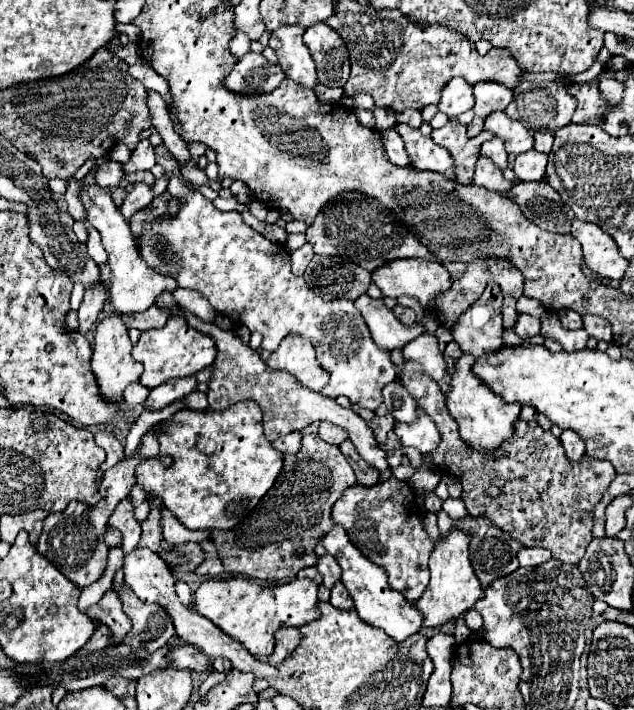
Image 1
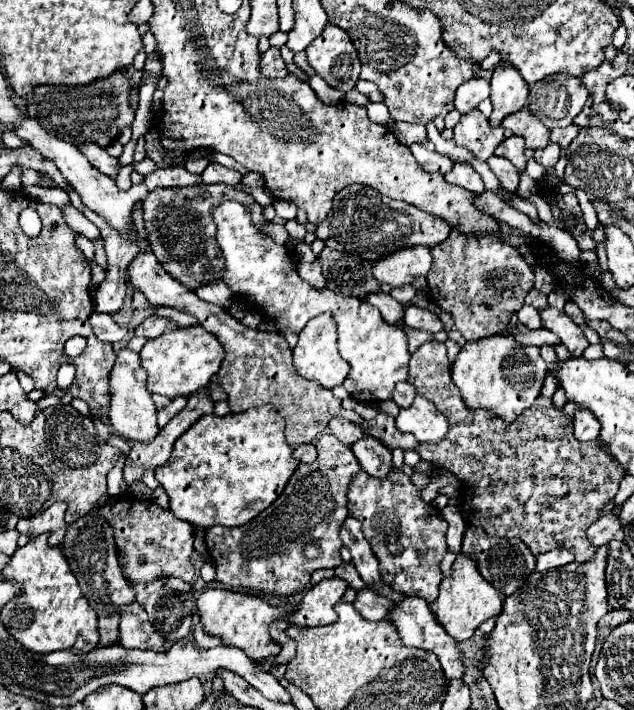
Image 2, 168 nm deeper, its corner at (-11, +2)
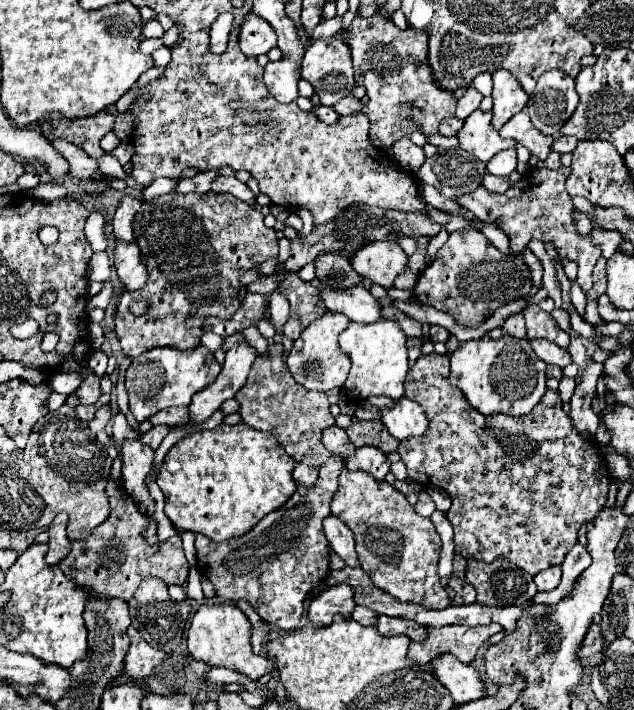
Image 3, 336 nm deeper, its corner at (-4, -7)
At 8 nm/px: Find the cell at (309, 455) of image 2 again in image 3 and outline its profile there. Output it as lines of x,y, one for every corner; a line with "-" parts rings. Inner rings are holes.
297,464
295,470
293,470
293,478
301,484
313,484
317,480
317,468
313,466
307,466
307,464

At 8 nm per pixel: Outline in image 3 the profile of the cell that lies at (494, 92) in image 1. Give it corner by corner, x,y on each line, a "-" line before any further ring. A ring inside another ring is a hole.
497,70
493,74
493,128
501,130
501,126
521,112
529,100
529,96
523,92
521,86
517,86
517,80
509,76
505,70

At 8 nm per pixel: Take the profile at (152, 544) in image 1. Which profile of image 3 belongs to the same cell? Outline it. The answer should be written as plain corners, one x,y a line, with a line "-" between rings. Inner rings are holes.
109,480
107,496
111,509
107,520
99,524
89,538
71,540
71,552
57,564
61,572
81,586
89,586
107,598
121,600
133,596
143,576
161,578
167,586
183,586
189,574
189,562
181,548
181,534
161,542
159,548
149,546
143,536
147,518
140,513
131,496
113,480

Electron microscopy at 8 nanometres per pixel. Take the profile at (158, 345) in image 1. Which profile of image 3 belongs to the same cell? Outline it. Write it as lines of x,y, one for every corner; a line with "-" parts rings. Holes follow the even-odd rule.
205,346
191,350
177,348
153,348
133,358
127,368
125,386
129,392
129,408
137,422
147,420
153,412
169,406
189,406
191,396
211,384
221,372
221,364
215,360
213,352

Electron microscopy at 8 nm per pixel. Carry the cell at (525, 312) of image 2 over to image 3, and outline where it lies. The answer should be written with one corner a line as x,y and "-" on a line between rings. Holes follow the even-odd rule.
511,314
503,326
503,330
509,334
509,336
515,336
515,338
525,338
527,332
525,332
525,320
521,314

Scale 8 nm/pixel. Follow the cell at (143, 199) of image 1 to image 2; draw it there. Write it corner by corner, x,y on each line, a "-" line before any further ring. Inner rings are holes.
174,165
174,167
166,167
166,169
156,169
154,173
144,177
144,183
152,191
156,187
190,187
190,185
200,185
202,177
194,175
194,173
188,173
180,165

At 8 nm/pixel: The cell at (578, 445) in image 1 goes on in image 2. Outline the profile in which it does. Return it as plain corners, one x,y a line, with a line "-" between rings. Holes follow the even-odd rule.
576,409
574,411
574,435
578,441
594,441
600,433
600,423
594,419
590,411

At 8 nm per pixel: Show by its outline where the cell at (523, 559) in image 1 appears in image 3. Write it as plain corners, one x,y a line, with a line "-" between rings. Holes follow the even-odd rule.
559,566
545,568
543,572
535,574
535,576
533,576
533,580
535,580
535,584
537,584
537,588
539,588
539,590
549,592
549,590
557,588
557,584
561,582
561,568
559,568

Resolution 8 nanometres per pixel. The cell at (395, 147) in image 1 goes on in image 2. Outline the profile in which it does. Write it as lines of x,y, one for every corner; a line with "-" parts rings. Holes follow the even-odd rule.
412,145
410,151
412,151
412,155
416,157
416,161
418,161
426,171
432,171
432,173
442,173
442,175
446,175
448,171
452,171
452,167
454,167
454,163
456,163
450,155
436,153
436,151
428,151
428,149
424,149
422,145

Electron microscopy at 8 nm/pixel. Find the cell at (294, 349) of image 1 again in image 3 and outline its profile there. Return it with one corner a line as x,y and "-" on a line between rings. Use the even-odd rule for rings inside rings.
325,312
319,320
311,322
301,332
301,336
293,342
293,348
287,356
287,368
297,384
305,386
307,390
319,390
319,392
341,388
345,384
351,364
349,358
339,350
337,336
347,328
347,322
349,318
345,314

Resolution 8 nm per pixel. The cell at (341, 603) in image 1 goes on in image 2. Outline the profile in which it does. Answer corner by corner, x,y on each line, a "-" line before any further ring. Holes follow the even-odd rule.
362,589
354,601
354,607
360,611
360,615
364,615
364,619
368,621
388,621
390,619
390,611
392,607
392,601
382,597
382,595
376,595
374,591
370,589

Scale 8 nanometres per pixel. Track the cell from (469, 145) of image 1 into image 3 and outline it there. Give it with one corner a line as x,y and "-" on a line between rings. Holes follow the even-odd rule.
475,110
457,134
459,146
471,152
477,160
489,162
497,152
515,146
515,140
503,140
491,126
491,112

